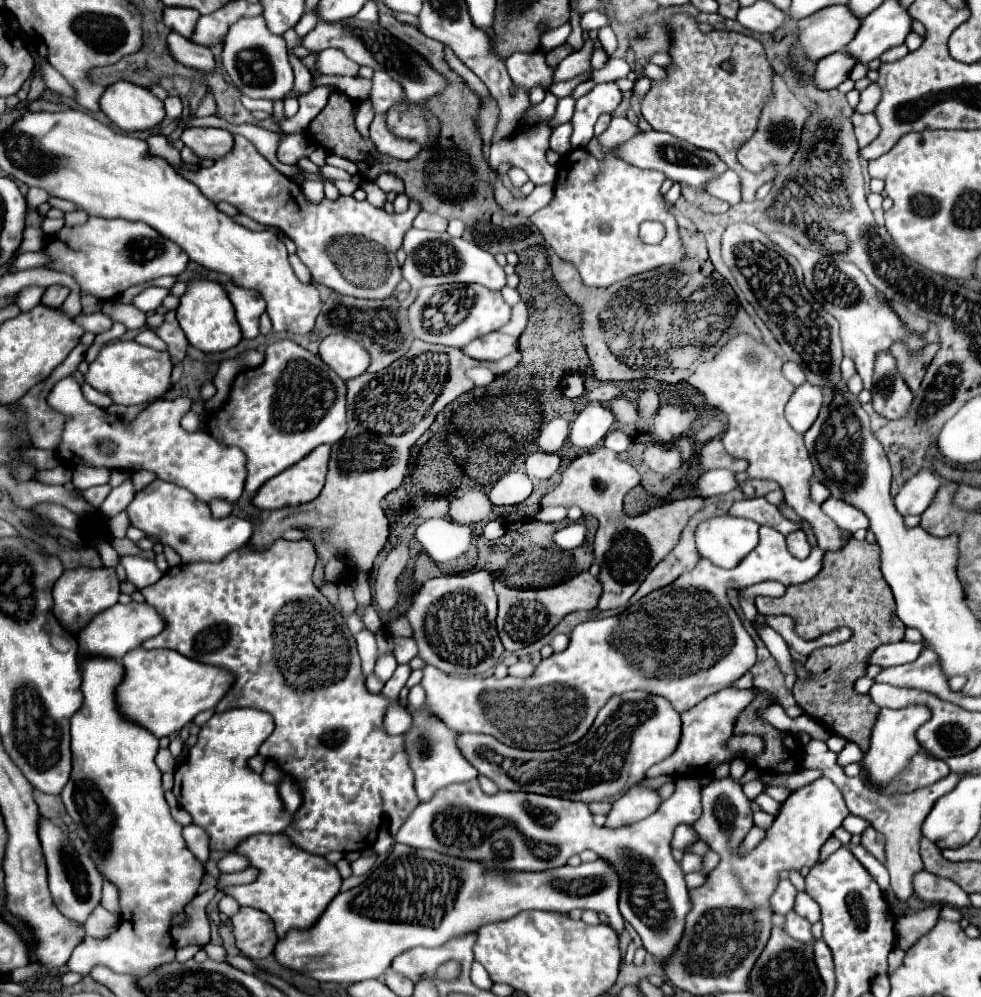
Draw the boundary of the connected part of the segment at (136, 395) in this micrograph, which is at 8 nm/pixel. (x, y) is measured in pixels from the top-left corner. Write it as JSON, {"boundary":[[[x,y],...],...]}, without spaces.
{"boundary":[[[116,341],[100,349],[98,357],[90,363],[84,381],[96,391],[106,393],[118,405],[144,405],[164,397],[170,391],[172,361],[168,353],[154,351],[136,341]]]}

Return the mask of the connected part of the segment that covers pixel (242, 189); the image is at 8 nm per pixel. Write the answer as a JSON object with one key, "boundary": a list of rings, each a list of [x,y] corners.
{"boundary":[[[236,135],[236,145],[228,157],[218,159],[210,169],[196,173],[180,171],[180,175],[188,181],[192,179],[210,201],[226,201],[254,221],[278,227],[288,235],[296,243],[298,257],[310,269],[314,283],[326,285],[340,295],[388,299],[402,279],[396,251],[402,245],[404,233],[412,227],[414,217],[422,211],[422,205],[414,199],[402,215],[386,213],[366,199],[358,201],[352,195],[340,195],[336,201],[326,197],[318,203],[308,201],[296,181],[276,171],[266,157],[240,135]]]}

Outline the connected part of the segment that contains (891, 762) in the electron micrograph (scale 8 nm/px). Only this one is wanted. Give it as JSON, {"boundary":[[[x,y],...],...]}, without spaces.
{"boundary":[[[920,703],[908,705],[904,709],[882,709],[880,711],[878,721],[872,731],[870,751],[864,755],[864,761],[862,761],[864,769],[868,771],[868,779],[874,787],[882,787],[888,781],[892,781],[892,777],[896,777],[908,765],[910,757],[920,751],[920,745],[916,741],[916,729],[924,725],[928,719],[930,719],[930,709]]]}

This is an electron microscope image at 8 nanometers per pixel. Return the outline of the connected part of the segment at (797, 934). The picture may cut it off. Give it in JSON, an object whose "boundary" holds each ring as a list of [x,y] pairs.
{"boundary":[[[790,911],[788,917],[786,917],[786,923],[784,923],[784,931],[796,939],[796,941],[802,941],[802,943],[814,943],[814,937],[812,937],[812,931],[810,931],[810,923],[800,917],[798,913]]]}

